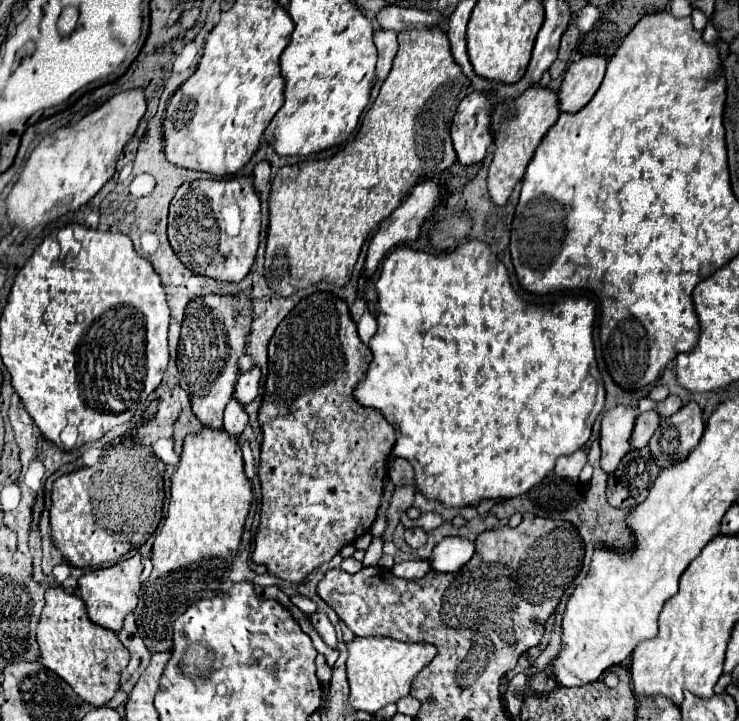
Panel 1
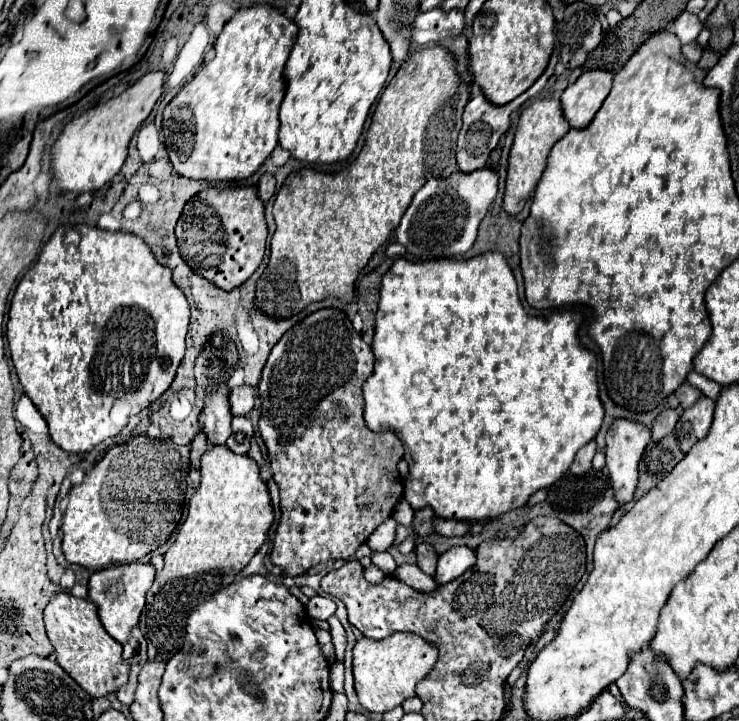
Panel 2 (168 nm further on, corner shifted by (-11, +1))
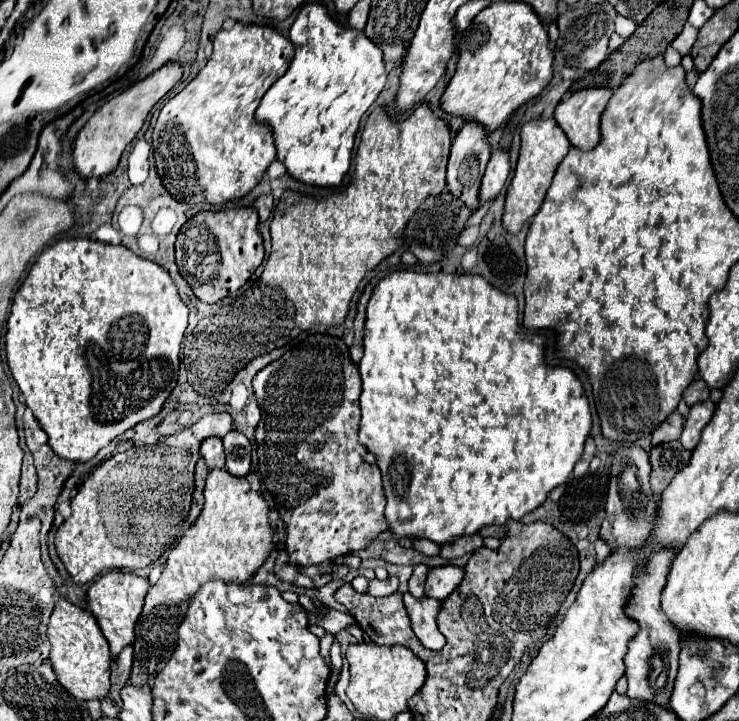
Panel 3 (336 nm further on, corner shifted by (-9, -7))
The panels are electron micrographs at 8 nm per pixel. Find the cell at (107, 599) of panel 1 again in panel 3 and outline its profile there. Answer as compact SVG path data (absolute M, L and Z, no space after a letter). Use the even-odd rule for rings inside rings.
M107 572L89 586L89 590L87 590L89 608L91 608L93 616L97 618L97 624L101 628L103 636L107 638L113 656L135 640L133 628L143 610L143 598L145 598L149 586L151 586L149 580L145 580L137 574L131 574L131 572Z

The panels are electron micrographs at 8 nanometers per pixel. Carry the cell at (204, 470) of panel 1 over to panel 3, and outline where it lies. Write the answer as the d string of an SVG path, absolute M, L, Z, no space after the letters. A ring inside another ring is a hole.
M223 468L209 470L205 484L205 504L193 526L181 536L179 544L169 552L165 570L145 596L143 612L135 624L135 662L131 684L151 684L161 668L173 656L177 644L177 628L189 608L193 592L209 580L243 584L265 562L275 548L275 530L269 524L269 506L259 492L253 492L245 476L233 476Z

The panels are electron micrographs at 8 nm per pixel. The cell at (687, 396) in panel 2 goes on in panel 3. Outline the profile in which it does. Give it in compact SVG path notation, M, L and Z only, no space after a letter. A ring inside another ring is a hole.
M701 378L693 380L693 382L689 384L689 388L685 390L685 394L683 394L683 400L685 400L687 406L693 406L693 404L703 402L703 400L707 400L707 398L709 398L709 386L707 386L705 380L701 380Z

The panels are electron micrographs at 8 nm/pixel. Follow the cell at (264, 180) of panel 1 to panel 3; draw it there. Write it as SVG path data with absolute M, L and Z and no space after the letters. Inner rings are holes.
M263 194L255 200L255 210L257 210L261 222L265 222L269 218L271 208L273 208L273 194Z

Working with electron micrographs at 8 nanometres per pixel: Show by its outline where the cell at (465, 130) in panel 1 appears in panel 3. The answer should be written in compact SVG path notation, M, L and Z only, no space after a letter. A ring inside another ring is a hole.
M467 120L465 126L453 138L449 166L447 166L447 190L455 198L463 200L469 208L477 206L477 192L479 192L479 184L481 184L481 178L483 178L483 172L485 172L489 158L491 158L491 146L487 140L487 132L483 130L481 124Z

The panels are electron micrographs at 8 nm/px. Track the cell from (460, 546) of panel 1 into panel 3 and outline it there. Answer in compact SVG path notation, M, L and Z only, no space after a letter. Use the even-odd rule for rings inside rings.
M455 564L431 568L425 582L425 596L445 600L461 584L463 576L465 576L465 570Z

